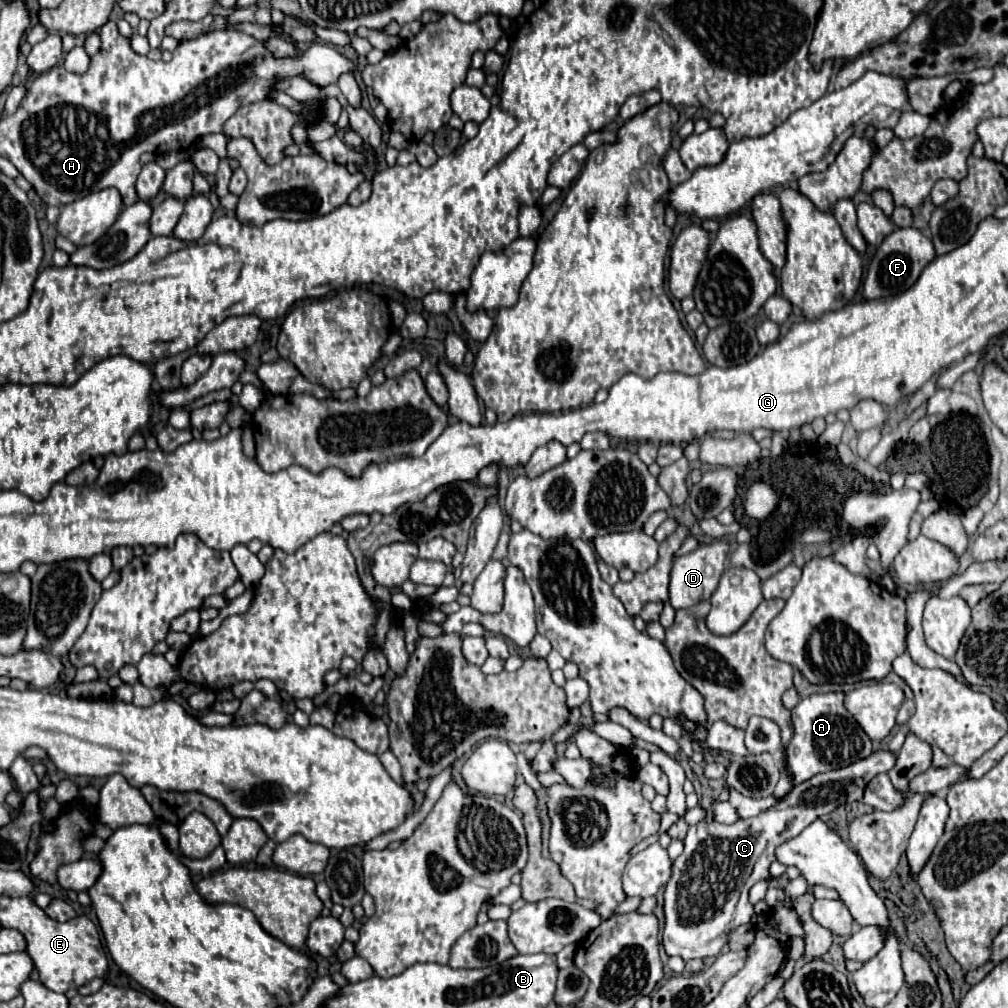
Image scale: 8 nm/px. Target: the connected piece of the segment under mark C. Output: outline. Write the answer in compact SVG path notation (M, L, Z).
M883 749L873 753L867 759L861 759L857 763L851 763L843 769L829 771L815 775L791 789L783 799L779 799L771 809L765 813L751 817L751 819L739 819L733 825L717 823L717 821L699 821L697 825L691 825L685 837L685 851L673 861L673 873L669 883L665 885L663 895L663 913L665 913L665 927L663 927L663 947L667 955L679 955L685 961L693 957L715 957L727 943L727 933L739 925L747 925L751 917L755 915L753 905L747 901L747 893L753 883L763 881L769 877L769 865L775 861L775 849L777 845L783 845L785 841L797 837L807 825L811 825L821 815L831 813L835 807L843 805L847 797L853 801L861 801L863 789L867 781L871 781L879 773L887 773L891 765L895 763L895 753Z

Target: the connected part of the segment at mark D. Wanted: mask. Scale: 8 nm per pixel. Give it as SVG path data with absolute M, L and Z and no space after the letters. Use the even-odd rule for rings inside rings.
M713 541L711 545L701 545L695 551L675 557L673 569L671 569L671 581L669 581L669 601L673 609L689 609L697 605L699 601L709 601L713 591L717 589L719 577L725 571L729 545L725 541Z

